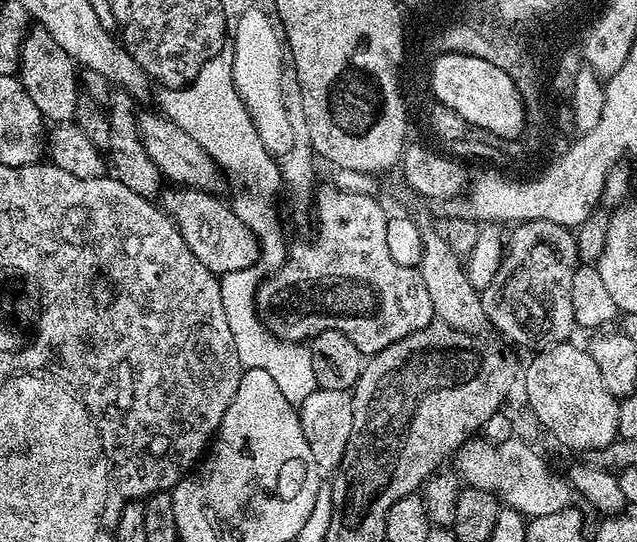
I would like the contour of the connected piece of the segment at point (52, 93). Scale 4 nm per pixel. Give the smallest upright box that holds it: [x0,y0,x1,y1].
[17,25,81,125]

